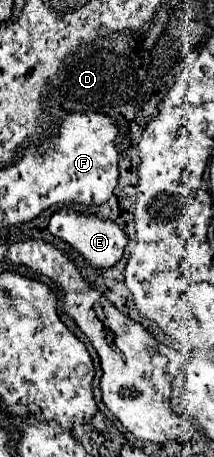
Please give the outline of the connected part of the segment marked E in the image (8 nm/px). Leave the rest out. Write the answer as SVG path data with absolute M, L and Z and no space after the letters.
M57 211L49 221L49 233L53 237L59 237L61 241L69 243L75 253L79 253L93 269L105 271L113 267L121 257L123 249L127 245L127 237L121 231L121 227L109 219L99 219L95 215L81 215L75 211Z

